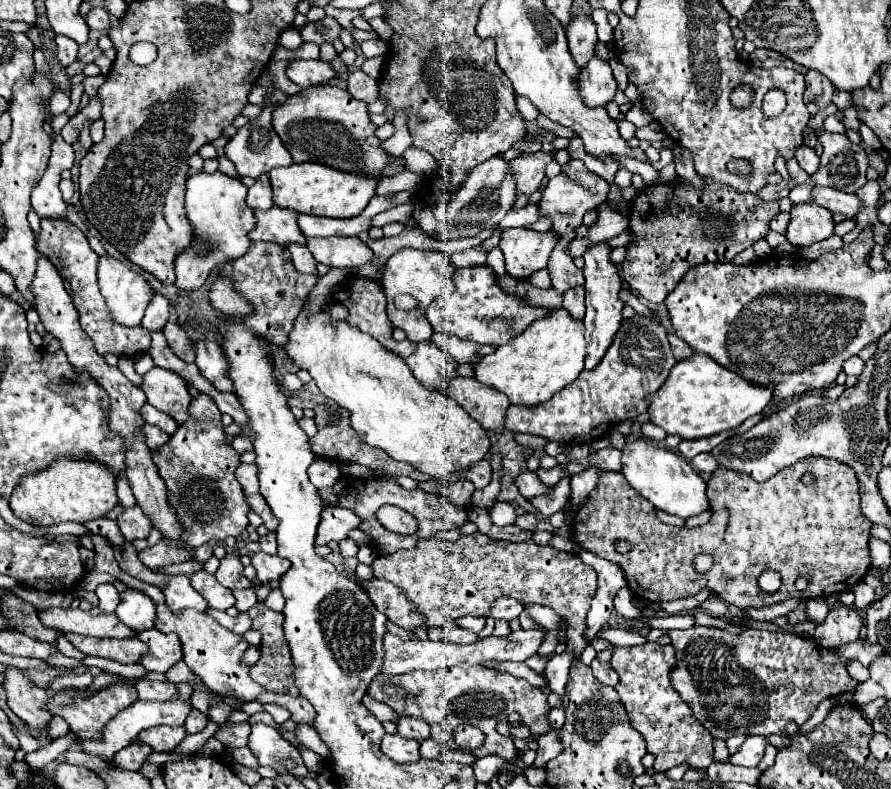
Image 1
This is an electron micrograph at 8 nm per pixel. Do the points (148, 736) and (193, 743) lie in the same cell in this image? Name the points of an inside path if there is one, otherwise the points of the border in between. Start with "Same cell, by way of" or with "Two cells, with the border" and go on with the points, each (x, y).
Two cells, with the border (172, 752), (187, 737), (187, 734)

